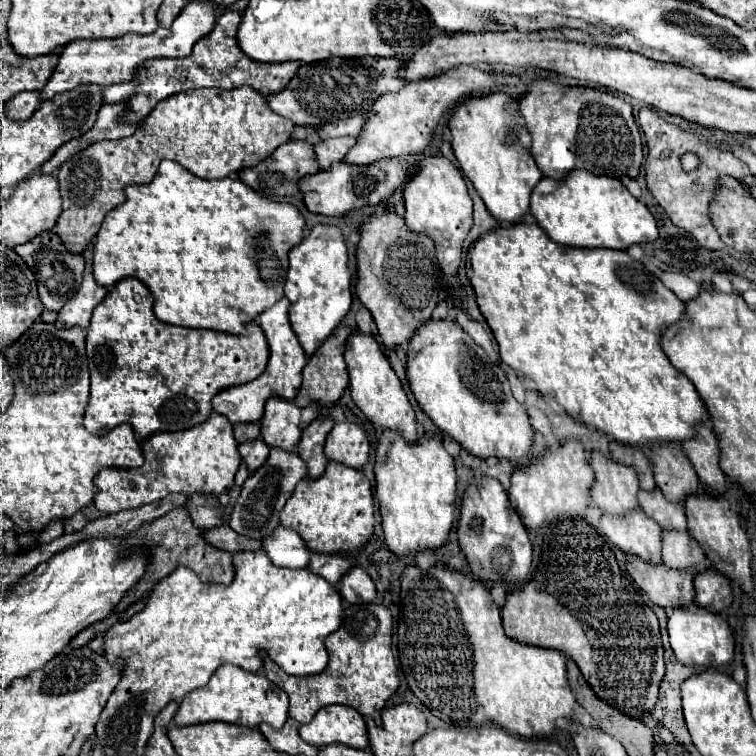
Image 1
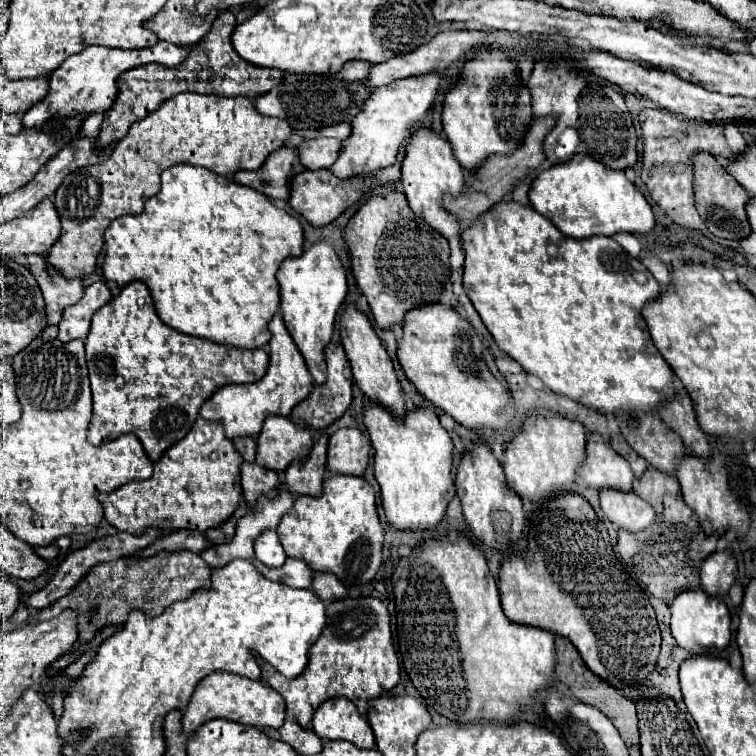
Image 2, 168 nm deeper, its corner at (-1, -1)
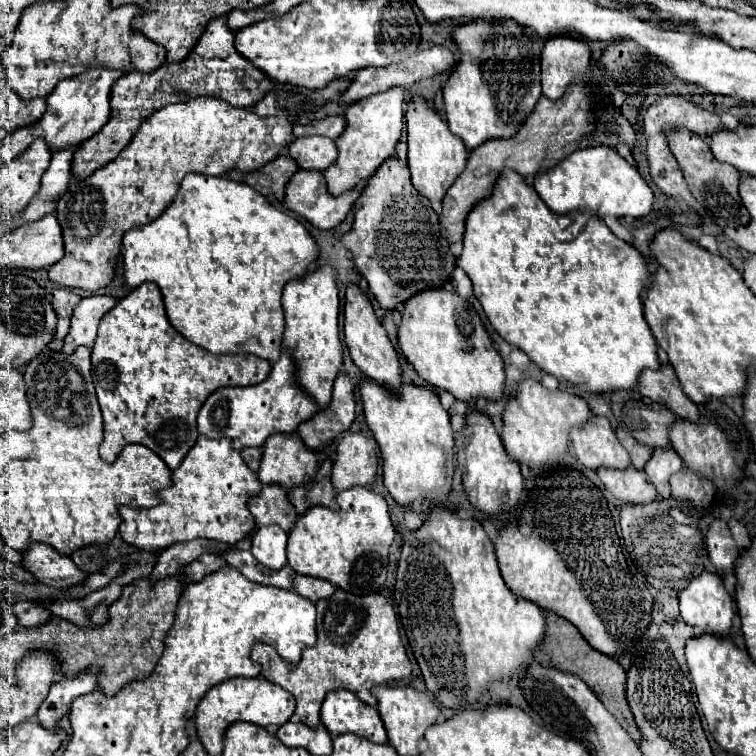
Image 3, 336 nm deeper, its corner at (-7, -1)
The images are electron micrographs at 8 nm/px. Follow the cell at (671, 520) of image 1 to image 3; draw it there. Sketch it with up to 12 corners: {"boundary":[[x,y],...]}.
{"boundary":[[656,448],[644,472],[658,496],[670,496],[670,476],[684,466],[676,450]]}

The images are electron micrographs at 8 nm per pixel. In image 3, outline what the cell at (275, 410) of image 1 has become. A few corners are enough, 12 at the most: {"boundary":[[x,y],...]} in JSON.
{"boundary":[[298,434],[264,444],[262,484],[296,488],[318,462]]}

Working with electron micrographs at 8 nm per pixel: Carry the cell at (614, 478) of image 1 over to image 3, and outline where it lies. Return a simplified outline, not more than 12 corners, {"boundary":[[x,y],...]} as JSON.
{"boundary":[[590,416],[570,430],[586,468],[630,466],[608,418]]}

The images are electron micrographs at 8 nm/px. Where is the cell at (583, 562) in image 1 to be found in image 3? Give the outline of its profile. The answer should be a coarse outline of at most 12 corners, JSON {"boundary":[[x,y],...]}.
{"boundary":[[534,472],[496,558],[516,596],[620,658],[650,624],[606,498]]}

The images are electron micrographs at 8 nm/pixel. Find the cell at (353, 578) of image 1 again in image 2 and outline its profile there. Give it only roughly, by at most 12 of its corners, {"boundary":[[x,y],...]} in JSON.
{"boundary":[[316,572],[312,588],[324,604],[348,596],[332,572]]}

